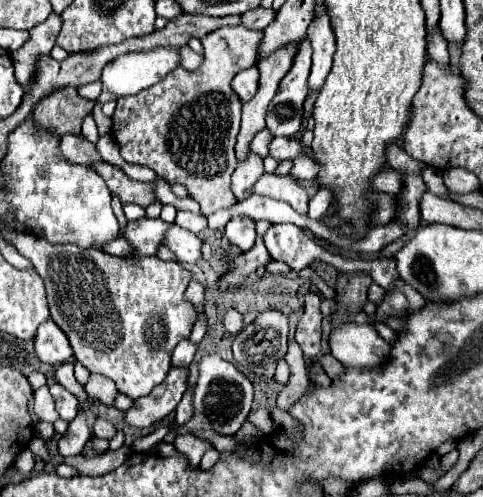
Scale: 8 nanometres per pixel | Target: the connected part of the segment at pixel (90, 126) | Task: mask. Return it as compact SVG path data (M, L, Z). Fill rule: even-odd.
M88 114L88 116L86 116L86 120L82 122L82 132L84 132L84 137L87 140L90 140L93 144L96 144L99 138L99 133L96 122L94 122L94 118L92 118L90 114Z

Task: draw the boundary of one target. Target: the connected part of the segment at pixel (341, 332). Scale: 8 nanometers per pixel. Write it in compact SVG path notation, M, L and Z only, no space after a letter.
M346 322L330 332L328 346L338 362L354 368L378 366L390 354L390 344L378 336L372 324Z

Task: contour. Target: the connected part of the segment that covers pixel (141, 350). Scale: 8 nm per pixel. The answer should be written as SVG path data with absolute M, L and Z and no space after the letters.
M2 232L2 236L14 244L14 248L26 256L32 264L34 264L34 270L42 276L44 284L46 284L46 296L48 296L48 306L50 306L50 318L62 328L62 332L66 332L70 344L72 344L72 350L74 350L74 358L86 366L90 372L96 372L96 374L104 374L108 378L112 378L116 382L116 388L118 392L130 396L130 398L140 398L140 396L146 396L154 386L158 386L166 376L168 376L168 370L170 370L170 356L172 356L172 350L174 346L188 338L188 334L192 332L192 324L194 324L194 318L196 318L196 312L194 308L190 306L190 302L184 298L184 290L188 288L188 282L190 282L190 272L176 260L160 260L156 256L148 256L148 258L116 258L116 256L110 256L106 254L104 250L98 250L98 248L78 248L76 244L48 244L46 240L42 238L36 238L36 236L28 236L28 234L12 234L12 232Z

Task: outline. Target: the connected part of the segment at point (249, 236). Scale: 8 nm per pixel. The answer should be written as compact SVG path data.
M236 216L232 218L226 228L224 228L224 236L236 244L242 252L250 250L256 242L256 232L254 232L254 220L252 218L246 218L246 216Z

